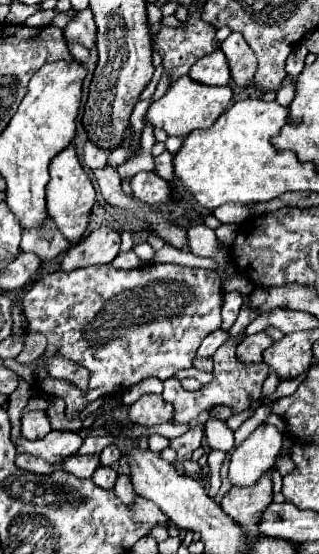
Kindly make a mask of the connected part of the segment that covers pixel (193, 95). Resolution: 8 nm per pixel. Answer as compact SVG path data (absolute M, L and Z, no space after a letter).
M182 77L176 83L172 83L166 91L166 95L152 103L148 109L148 121L154 127L162 127L168 135L178 135L184 137L186 133L194 129L208 129L212 123L228 109L232 99L232 89L230 87L214 87L214 85L204 85L194 79Z

